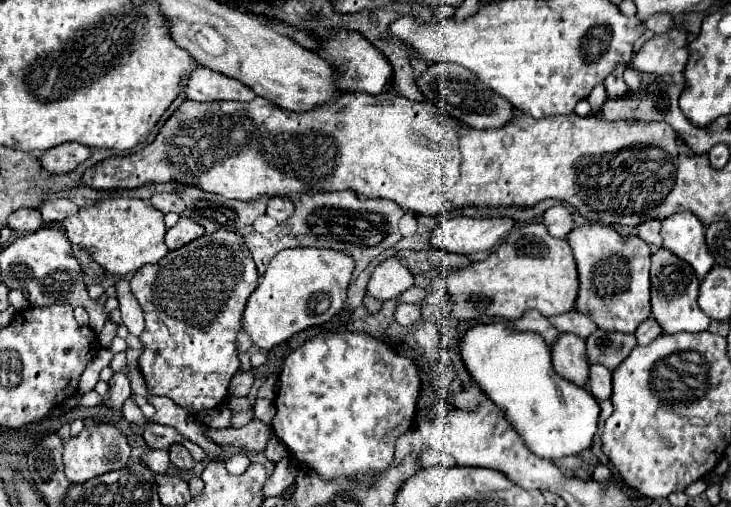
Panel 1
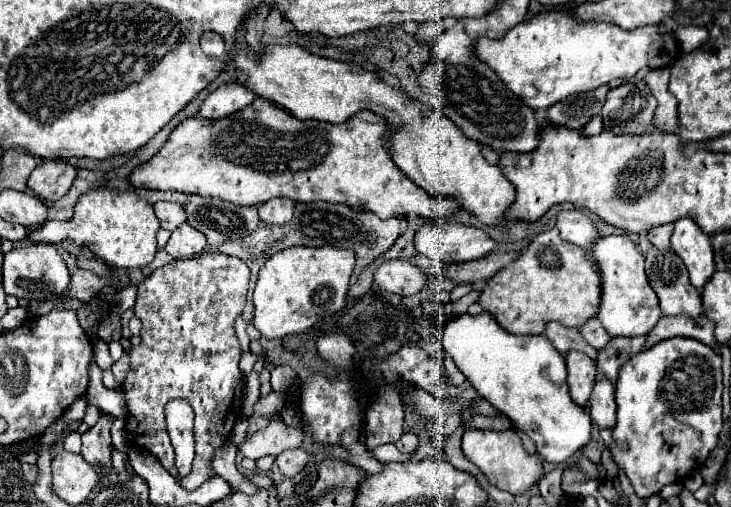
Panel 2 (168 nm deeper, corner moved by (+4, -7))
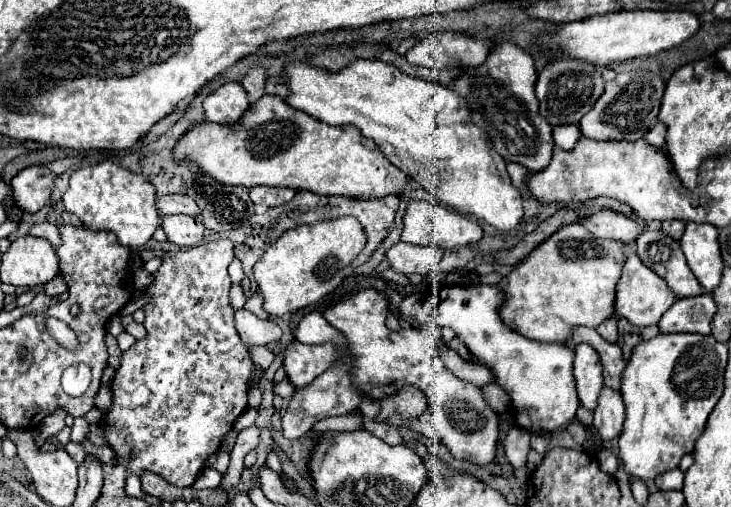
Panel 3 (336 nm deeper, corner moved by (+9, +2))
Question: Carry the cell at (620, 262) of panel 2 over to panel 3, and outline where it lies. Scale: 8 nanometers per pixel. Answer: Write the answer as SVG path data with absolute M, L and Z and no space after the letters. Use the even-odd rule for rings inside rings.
M627 253L627 261L625 261L625 269L623 269L623 277L617 285L617 301L615 301L615 309L619 317L627 317L633 325L639 327L647 327L647 325L657 325L659 319L663 317L663 313L677 301L677 297L673 295L673 291L669 289L667 281L659 275L655 275L649 267L645 267L639 257L635 253Z

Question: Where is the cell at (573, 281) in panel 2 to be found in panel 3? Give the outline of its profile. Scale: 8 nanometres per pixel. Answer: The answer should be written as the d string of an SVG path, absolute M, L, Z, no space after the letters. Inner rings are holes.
M567 225L557 231L551 239L543 241L525 261L521 261L507 277L505 287L505 305L501 307L503 321L515 329L517 333L543 341L543 343L563 343L573 347L573 331L575 327L591 327L597 329L603 321L615 315L615 291L625 265L625 243L595 239L583 225Z

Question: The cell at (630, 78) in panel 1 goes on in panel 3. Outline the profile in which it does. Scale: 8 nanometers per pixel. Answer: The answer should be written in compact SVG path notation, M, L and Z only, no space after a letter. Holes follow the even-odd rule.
M661 123L653 125L653 127L647 131L645 141L647 141L649 145L653 145L655 149L661 149L661 147L665 145L665 125L661 125Z

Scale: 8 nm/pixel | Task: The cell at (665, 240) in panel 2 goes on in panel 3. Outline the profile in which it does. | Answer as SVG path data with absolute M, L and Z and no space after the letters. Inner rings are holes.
M663 221L663 227L661 229L665 233L669 233L675 241L679 241L681 235L683 235L683 231L685 231L685 223L681 223L681 221Z

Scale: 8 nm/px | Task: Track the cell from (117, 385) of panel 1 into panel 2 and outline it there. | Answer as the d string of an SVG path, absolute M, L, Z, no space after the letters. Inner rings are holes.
M108 412L100 414L100 420L94 428L90 428L86 434L82 434L82 456L88 462L96 462L100 466L104 466L104 474L102 480L110 474L112 470L112 460L110 460L110 452L112 452L112 442L110 442L110 426L112 426L114 416Z

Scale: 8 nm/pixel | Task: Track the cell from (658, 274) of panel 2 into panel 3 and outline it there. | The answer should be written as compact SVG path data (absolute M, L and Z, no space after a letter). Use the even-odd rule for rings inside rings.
M651 229L641 233L637 237L637 255L649 269L667 279L675 297L681 299L703 293L703 287L685 263L679 241L675 241L667 233Z

